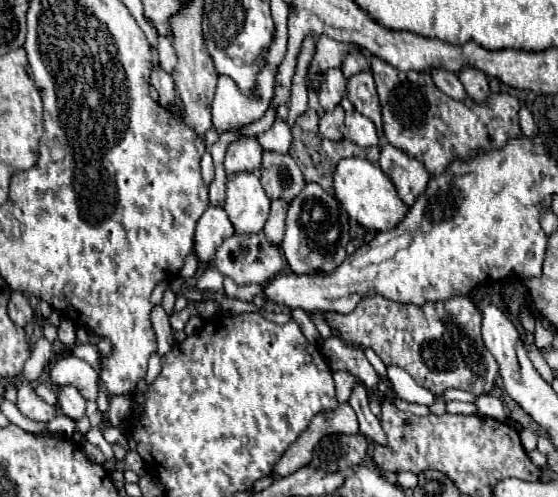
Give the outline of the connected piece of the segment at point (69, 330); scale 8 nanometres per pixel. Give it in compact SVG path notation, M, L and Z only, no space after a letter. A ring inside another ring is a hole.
M65 318L59 326L59 340L63 342L63 348L67 348L75 342L75 324L69 318Z

